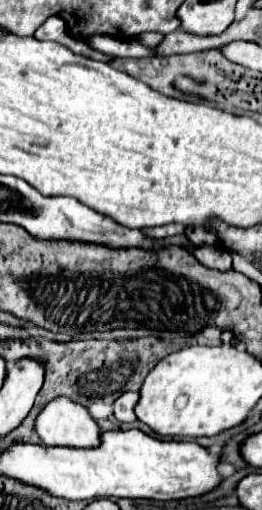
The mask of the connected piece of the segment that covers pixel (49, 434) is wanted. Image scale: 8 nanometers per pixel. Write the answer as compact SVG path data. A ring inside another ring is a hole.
M56 398L36 418L36 432L46 446L100 446L100 426L90 412L68 398Z

